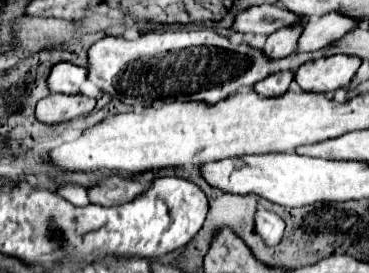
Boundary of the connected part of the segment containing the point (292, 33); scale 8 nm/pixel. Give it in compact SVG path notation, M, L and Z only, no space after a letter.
M301 16L295 24L289 24L289 28L281 28L267 36L267 42L263 46L263 52L273 58L285 58L297 50L297 42L301 32L305 30L305 24L309 22L307 16Z

